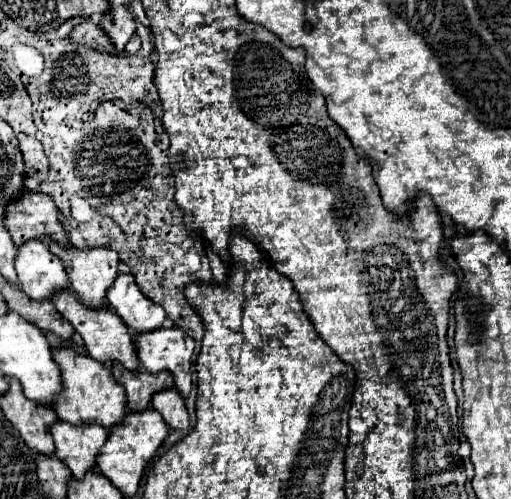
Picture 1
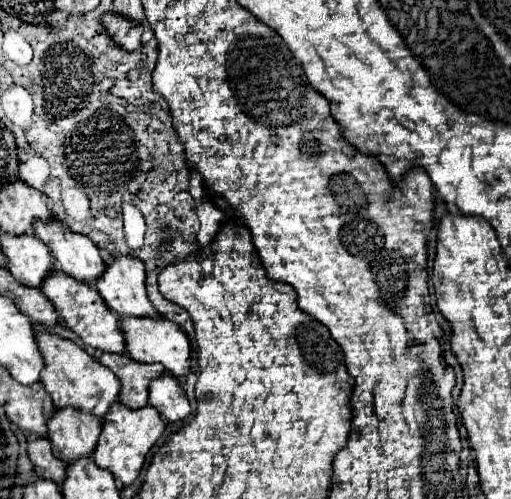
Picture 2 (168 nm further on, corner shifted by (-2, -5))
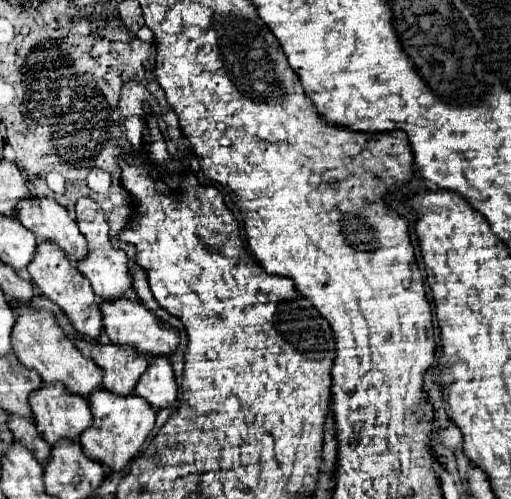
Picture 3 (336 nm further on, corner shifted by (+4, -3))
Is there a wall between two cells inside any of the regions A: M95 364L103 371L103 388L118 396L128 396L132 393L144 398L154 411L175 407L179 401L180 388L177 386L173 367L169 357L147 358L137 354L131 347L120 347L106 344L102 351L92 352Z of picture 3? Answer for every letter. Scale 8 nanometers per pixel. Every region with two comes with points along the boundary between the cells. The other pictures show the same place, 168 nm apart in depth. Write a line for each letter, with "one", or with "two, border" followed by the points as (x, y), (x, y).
A: two, border (149, 360), (147, 367), (139, 376), (133, 388), (134, 392)

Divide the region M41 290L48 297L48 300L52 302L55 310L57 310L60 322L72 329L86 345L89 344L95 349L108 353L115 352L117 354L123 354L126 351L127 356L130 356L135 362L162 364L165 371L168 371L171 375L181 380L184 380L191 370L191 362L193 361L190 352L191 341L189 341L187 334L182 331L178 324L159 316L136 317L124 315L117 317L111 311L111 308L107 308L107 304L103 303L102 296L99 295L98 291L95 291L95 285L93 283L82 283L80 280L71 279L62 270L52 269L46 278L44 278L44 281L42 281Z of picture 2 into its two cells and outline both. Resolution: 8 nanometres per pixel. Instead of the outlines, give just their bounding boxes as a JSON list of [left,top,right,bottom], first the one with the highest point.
[[41,269,125,354],[119,315,191,380]]

